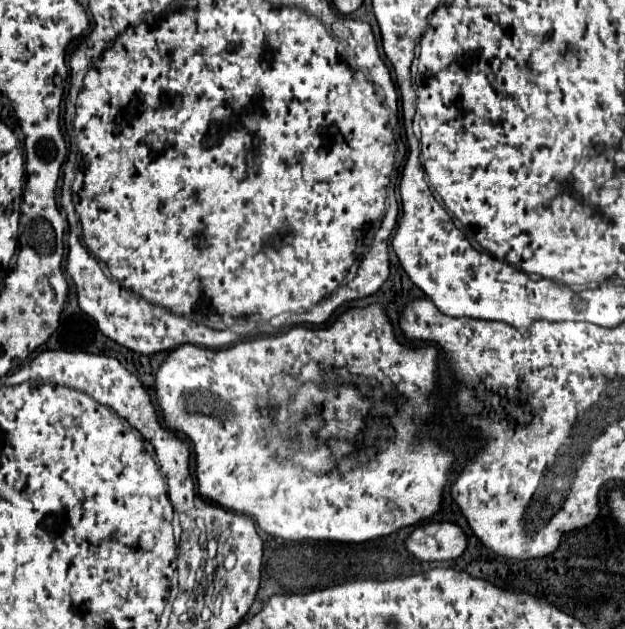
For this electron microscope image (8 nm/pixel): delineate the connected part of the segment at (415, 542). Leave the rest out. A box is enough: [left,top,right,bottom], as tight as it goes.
[405,521,467,561]

